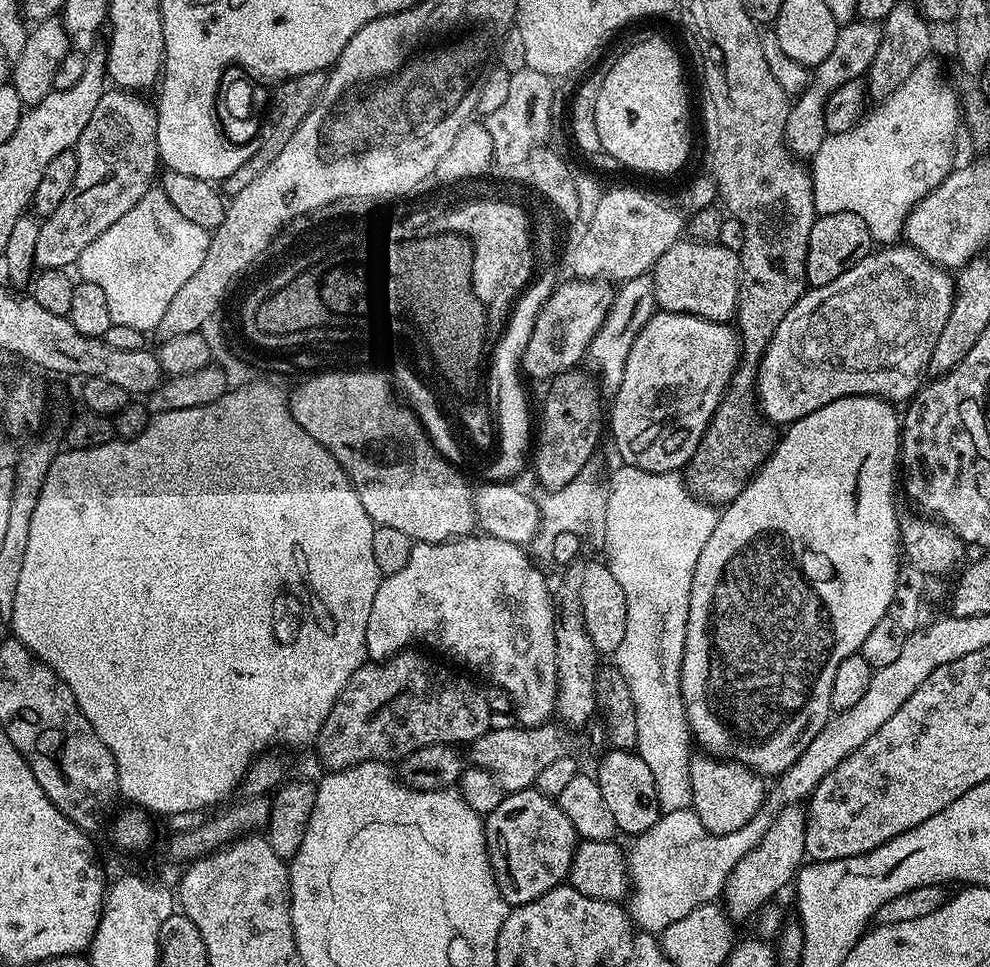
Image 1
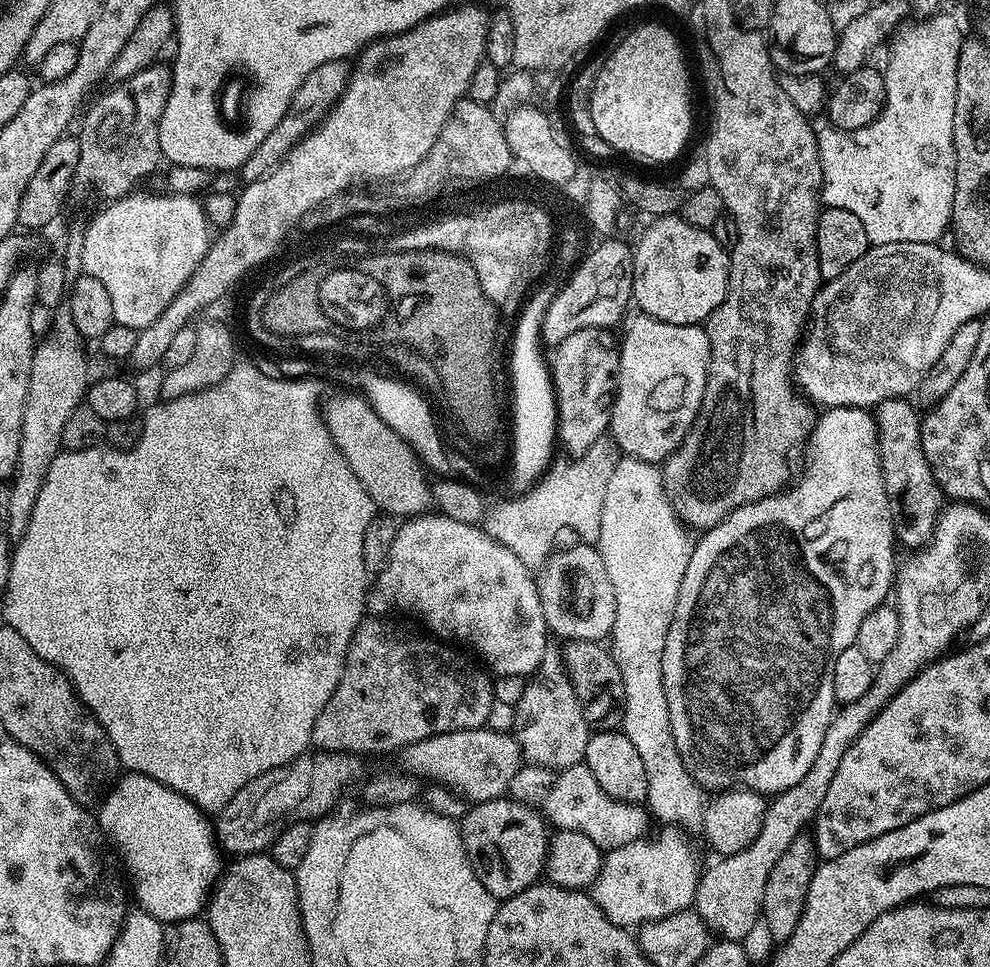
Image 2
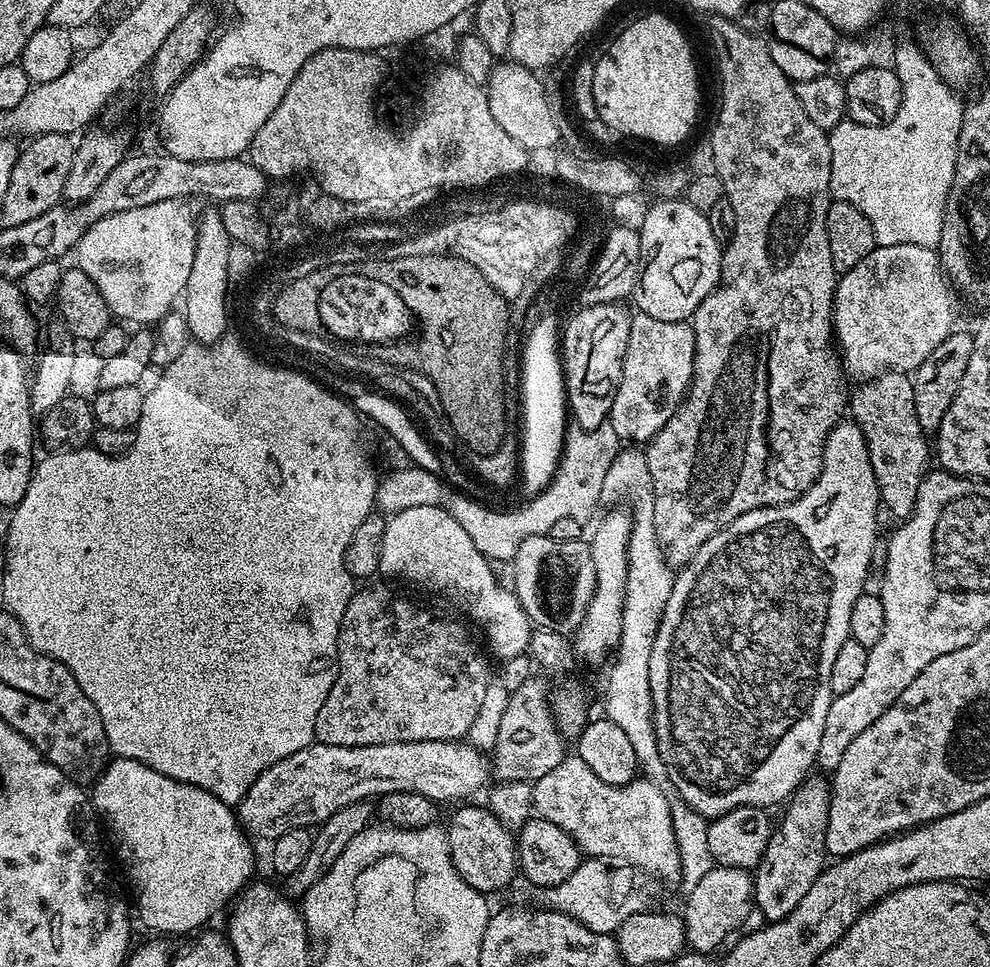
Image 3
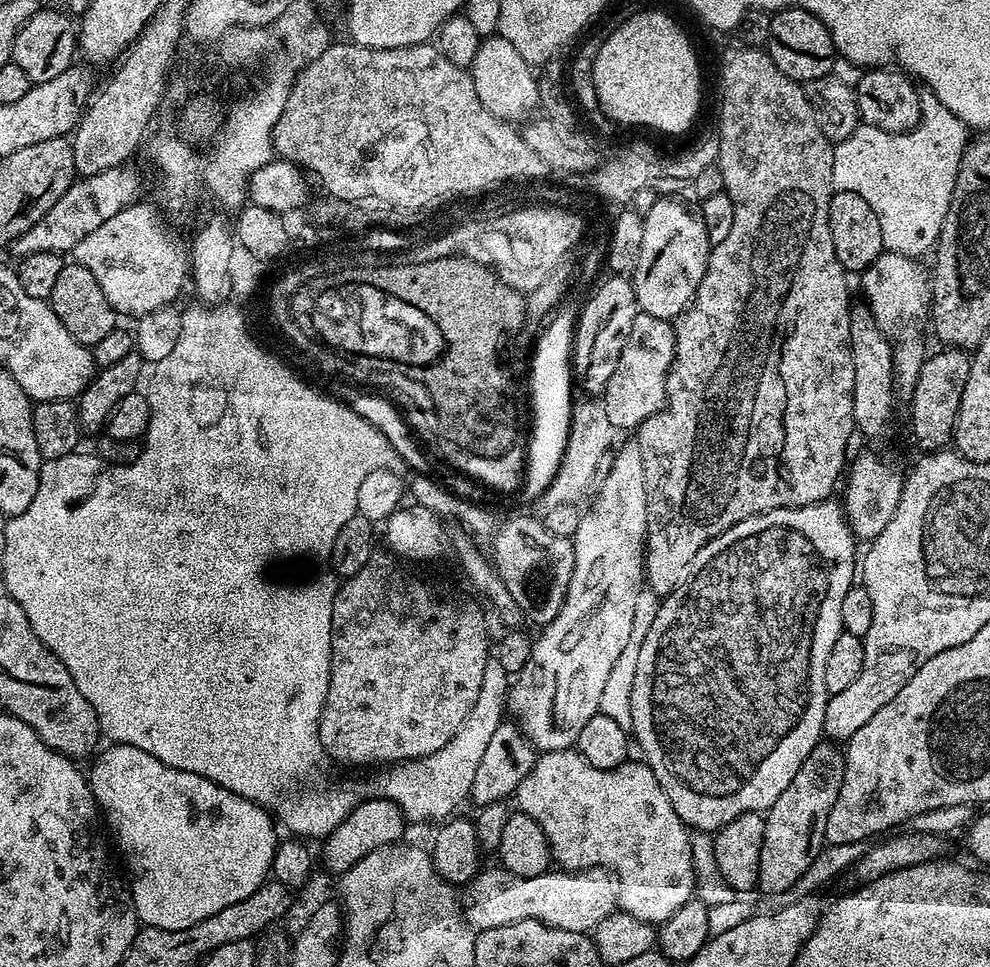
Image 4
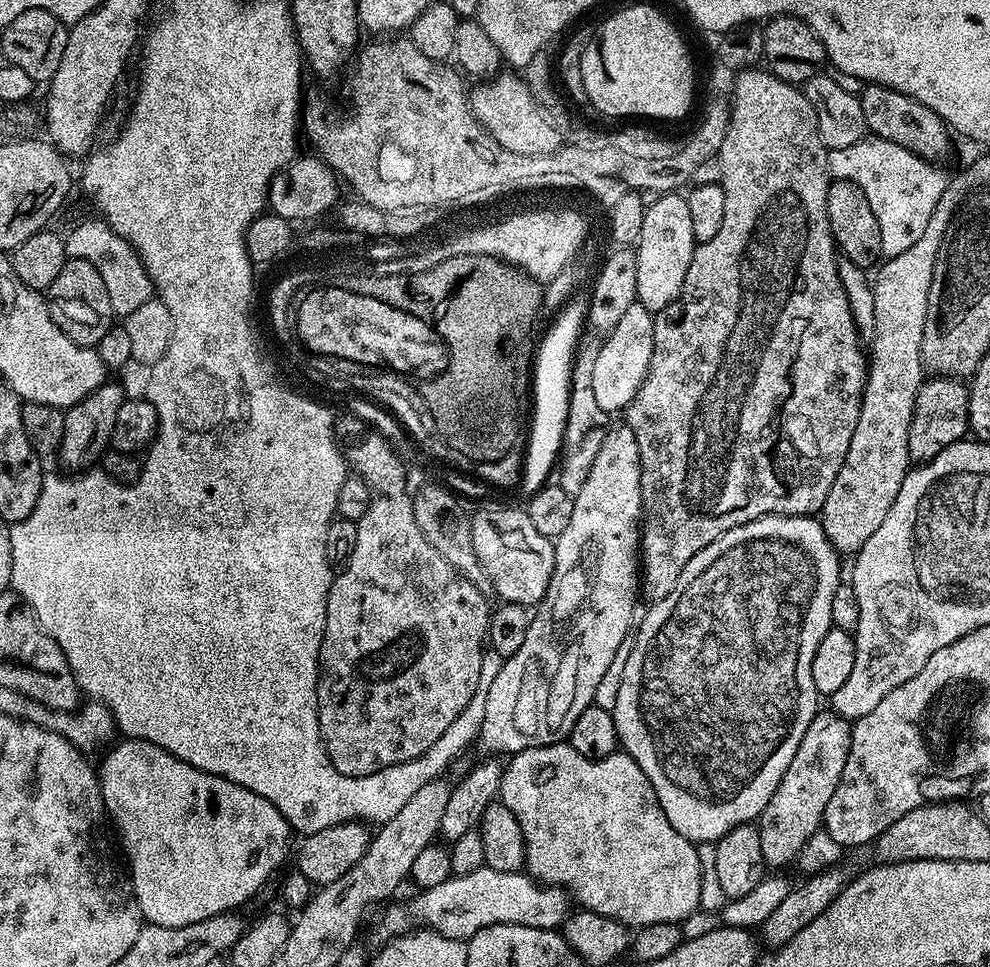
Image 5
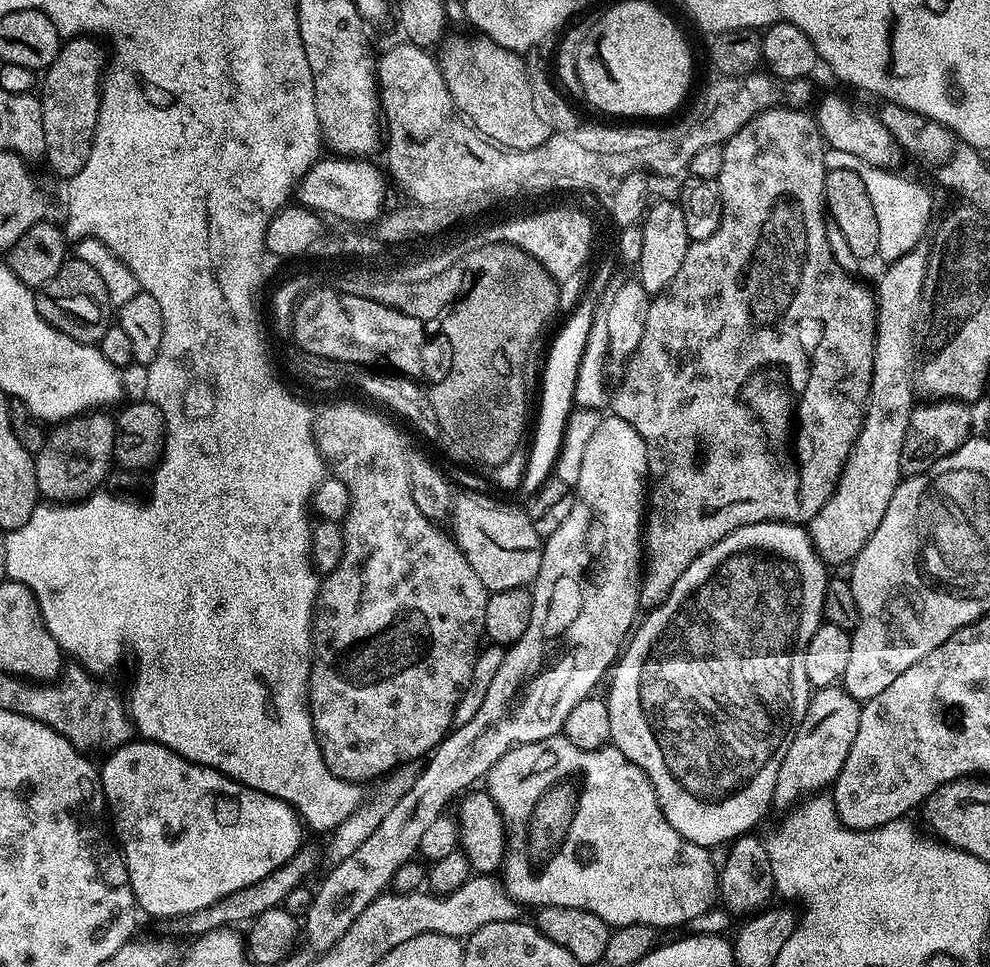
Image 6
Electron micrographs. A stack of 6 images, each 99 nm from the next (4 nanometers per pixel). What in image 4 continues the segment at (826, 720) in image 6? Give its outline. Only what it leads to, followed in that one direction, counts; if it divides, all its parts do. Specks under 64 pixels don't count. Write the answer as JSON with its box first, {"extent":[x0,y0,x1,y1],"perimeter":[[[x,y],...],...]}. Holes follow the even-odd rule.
{"extent":[756,742,844,898],"perimeter":[[[832,742],[816,744],[810,754],[806,754],[806,762],[798,766],[794,782],[790,782],[766,810],[756,883],[759,891],[769,892],[769,897],[775,898],[792,888],[826,844],[826,818],[830,818],[830,810],[834,810],[834,802],[838,802],[844,777],[844,752],[836,748],[839,747]]]}

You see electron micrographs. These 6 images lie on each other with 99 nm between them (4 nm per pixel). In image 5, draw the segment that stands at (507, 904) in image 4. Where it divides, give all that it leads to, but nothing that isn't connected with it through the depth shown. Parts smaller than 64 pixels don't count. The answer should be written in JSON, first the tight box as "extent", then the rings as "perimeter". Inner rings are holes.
{"extent":[384,866,570,942],"perimeter":[[[487,866],[474,870],[474,874],[453,874],[446,882],[425,888],[419,895],[412,904],[412,912],[408,908],[392,908],[385,914],[384,932],[388,938],[407,933],[413,927],[412,916],[425,929],[467,942],[478,930],[499,924],[556,930],[570,915],[570,896],[565,889],[545,886],[523,871],[503,872]]]}

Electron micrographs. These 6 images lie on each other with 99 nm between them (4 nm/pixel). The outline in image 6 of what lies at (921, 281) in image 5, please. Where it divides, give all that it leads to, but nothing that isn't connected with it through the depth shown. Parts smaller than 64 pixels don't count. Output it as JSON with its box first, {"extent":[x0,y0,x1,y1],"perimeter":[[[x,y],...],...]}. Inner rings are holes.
{"extent":[806,246,928,566],"perimeter":[[[921,246],[919,248],[915,248],[914,250],[907,252],[906,255],[903,255],[902,258],[898,260],[891,261],[885,268],[887,268],[886,272],[883,274],[878,286],[876,285],[876,297],[877,297],[877,313],[876,313],[876,345],[874,346],[874,366],[872,367],[872,385],[870,386],[870,390],[868,391],[868,399],[866,401],[866,407],[864,409],[864,425],[860,427],[860,433],[858,434],[858,438],[854,442],[854,446],[850,450],[850,454],[848,455],[848,461],[844,464],[844,472],[840,476],[840,481],[836,483],[836,491],[833,492],[832,496],[826,502],[826,506],[822,506],[822,510],[818,510],[818,514],[815,516],[813,520],[808,521],[806,525],[806,531],[809,536],[812,537],[812,546],[815,548],[817,555],[820,556],[821,560],[824,561],[825,565],[832,566],[832,564],[844,564],[847,565],[849,562],[856,559],[857,554],[862,550],[862,546],[866,546],[866,542],[870,538],[870,534],[874,534],[874,530],[878,530],[878,522],[882,522],[882,514],[886,514],[886,506],[890,506],[890,498],[894,498],[894,490],[900,484],[902,479],[902,473],[900,471],[900,459],[902,458],[902,442],[906,438],[906,426],[910,422],[910,414],[912,413],[914,407],[914,389],[912,387],[912,377],[914,372],[914,341],[916,339],[916,310],[919,308],[920,296],[921,296],[921,288],[925,284],[925,274],[926,274],[926,266],[928,265],[928,248]]]}

